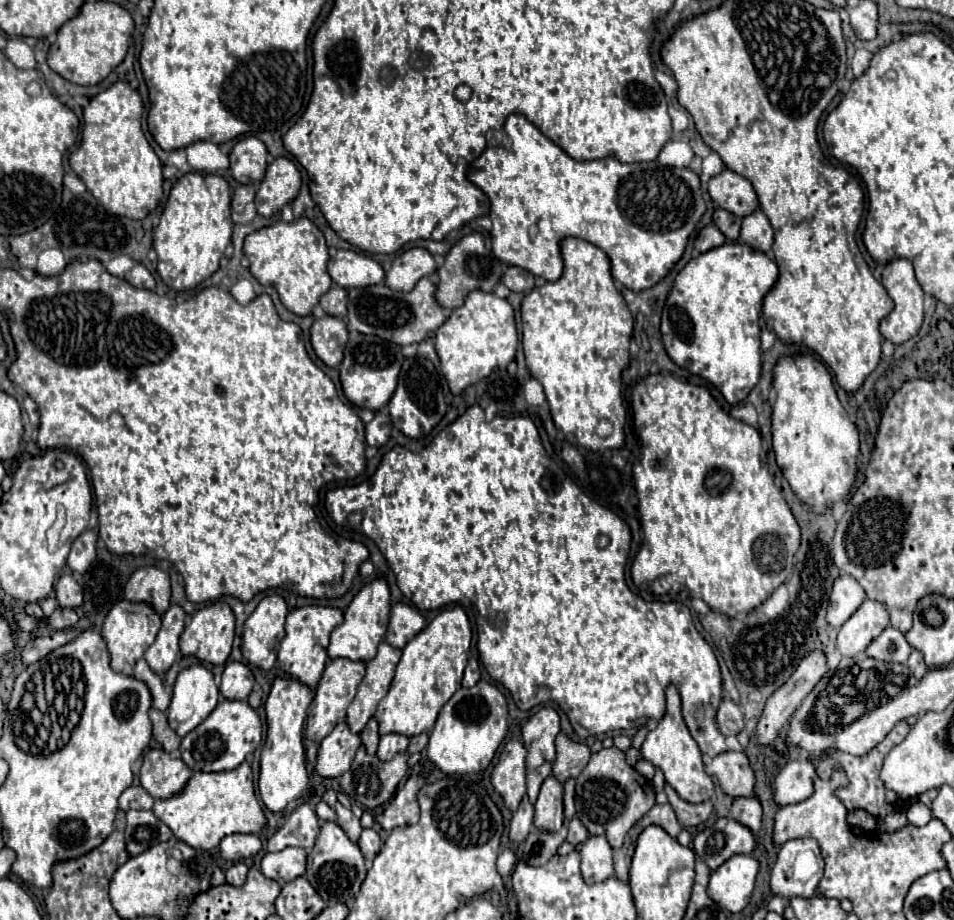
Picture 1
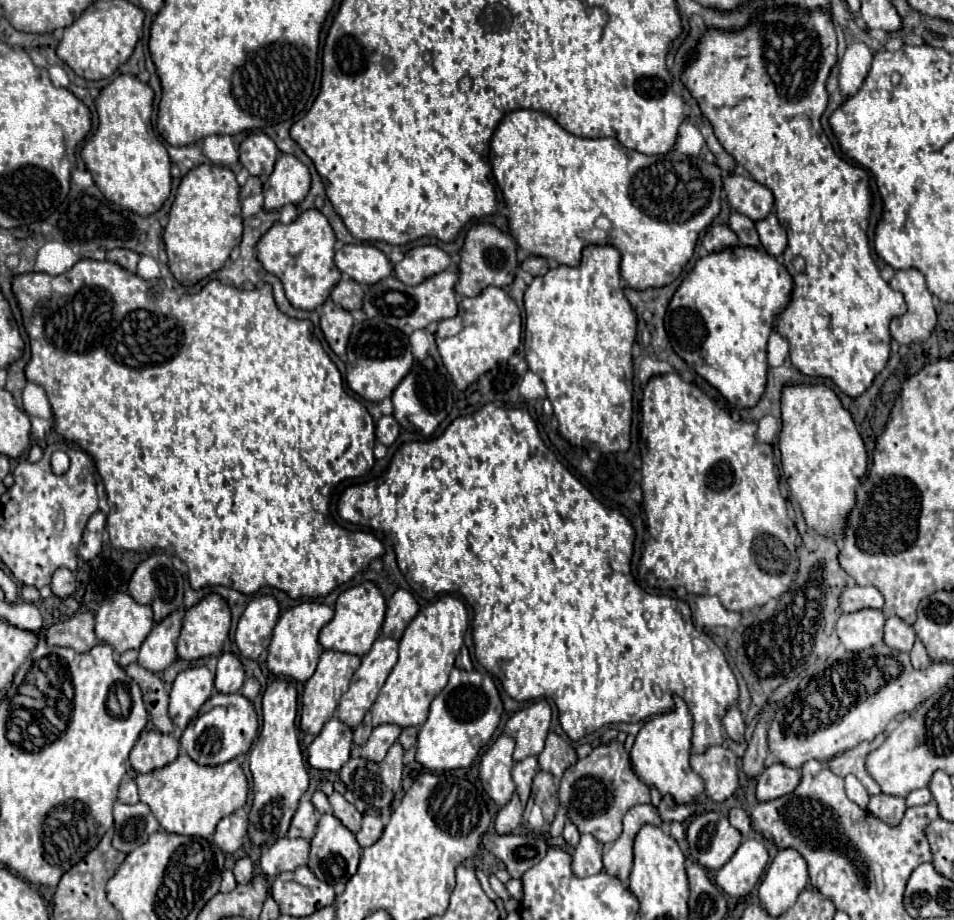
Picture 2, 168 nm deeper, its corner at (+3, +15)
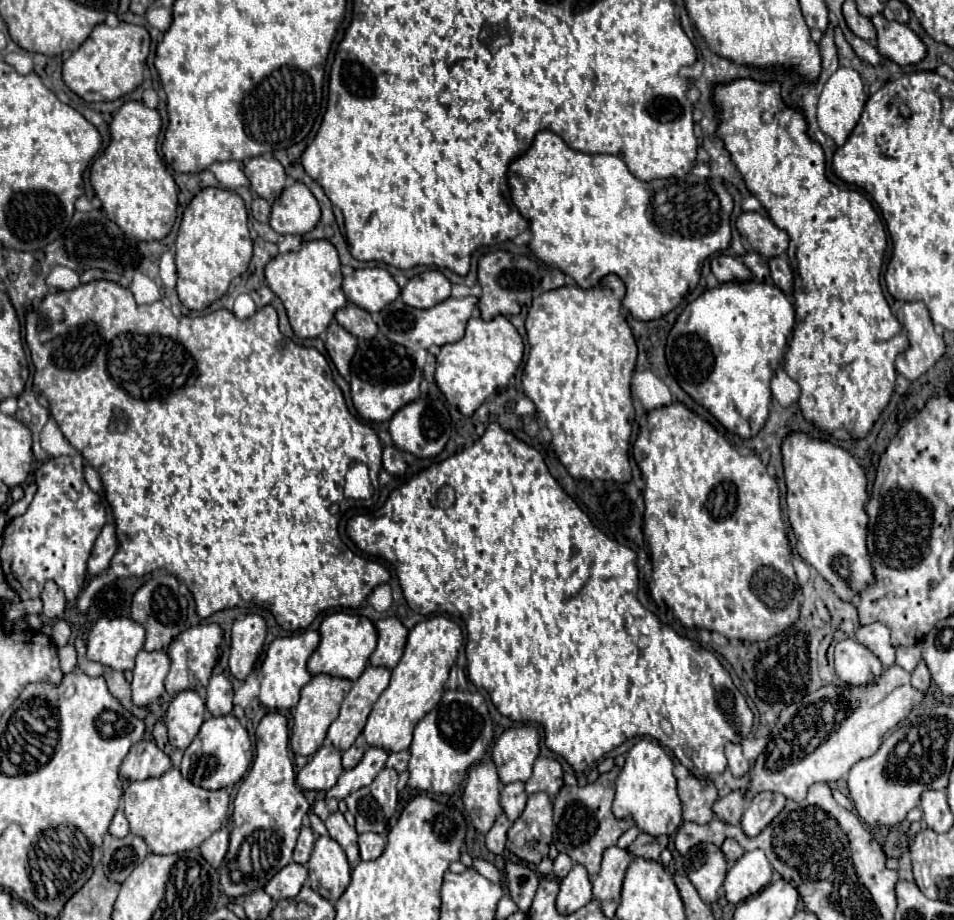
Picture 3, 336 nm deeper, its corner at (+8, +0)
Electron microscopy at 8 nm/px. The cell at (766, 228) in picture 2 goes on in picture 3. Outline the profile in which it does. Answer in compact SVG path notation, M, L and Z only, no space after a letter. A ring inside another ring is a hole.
M775 257L775 259L769 259L769 269L771 269L773 285L779 287L783 293L791 295L793 293L793 277L795 277L791 265L785 259Z

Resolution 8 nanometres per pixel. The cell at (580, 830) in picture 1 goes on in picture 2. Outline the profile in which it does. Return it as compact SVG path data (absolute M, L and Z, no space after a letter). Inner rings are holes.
M568 822L568 824L564 826L562 836L564 836L564 840L566 840L568 846L576 846L576 844L578 844L578 838L580 838L580 832L578 832L578 828L576 828L572 822Z

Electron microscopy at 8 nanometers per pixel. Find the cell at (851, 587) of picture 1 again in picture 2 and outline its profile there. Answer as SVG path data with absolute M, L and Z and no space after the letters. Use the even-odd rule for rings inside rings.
M844 586L840 592L840 608L842 612L854 612L860 608L880 608L882 610L884 598L872 586Z

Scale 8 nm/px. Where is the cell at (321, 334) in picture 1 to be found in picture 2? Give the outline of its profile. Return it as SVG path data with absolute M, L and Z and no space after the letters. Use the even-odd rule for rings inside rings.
M326 300L322 304L320 328L334 354L342 356L346 352L346 338L350 336L352 330L352 314L334 304L332 300Z

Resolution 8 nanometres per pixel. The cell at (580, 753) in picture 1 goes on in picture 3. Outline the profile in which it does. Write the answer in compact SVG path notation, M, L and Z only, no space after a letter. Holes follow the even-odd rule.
M539 757L533 765L531 779L525 783L525 793L531 795L537 791L543 791L549 797L555 797L561 787L563 787L563 769L559 761Z

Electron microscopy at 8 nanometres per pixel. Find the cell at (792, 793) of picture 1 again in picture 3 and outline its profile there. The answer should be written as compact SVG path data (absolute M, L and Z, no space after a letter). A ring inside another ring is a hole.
M759 793L749 801L749 807L745 807L741 829L747 837L757 837L785 807L783 795L779 793Z

